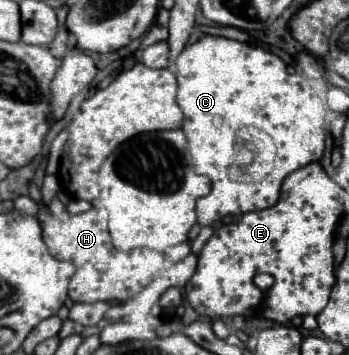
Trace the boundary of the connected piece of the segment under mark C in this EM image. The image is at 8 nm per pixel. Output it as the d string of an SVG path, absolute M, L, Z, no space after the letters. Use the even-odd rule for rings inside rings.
M206 35L180 53L174 63L174 75L178 79L178 105L184 113L182 131L188 135L188 149L194 161L194 169L212 181L212 191L196 201L196 217L200 225L212 225L226 215L242 215L248 211L262 211L272 207L278 201L282 181L290 171L296 171L312 161L320 161L320 157L323 157L324 141L329 131L326 131L326 105L323 97L317 95L316 79L292 73L278 55L248 43ZM244 127L256 127L270 135L274 141L276 155L272 159L272 171L264 175L264 181L244 181L240 177L236 179L234 171L230 171L244 169L254 161L254 153L250 157L250 149L244 147L240 137Z

